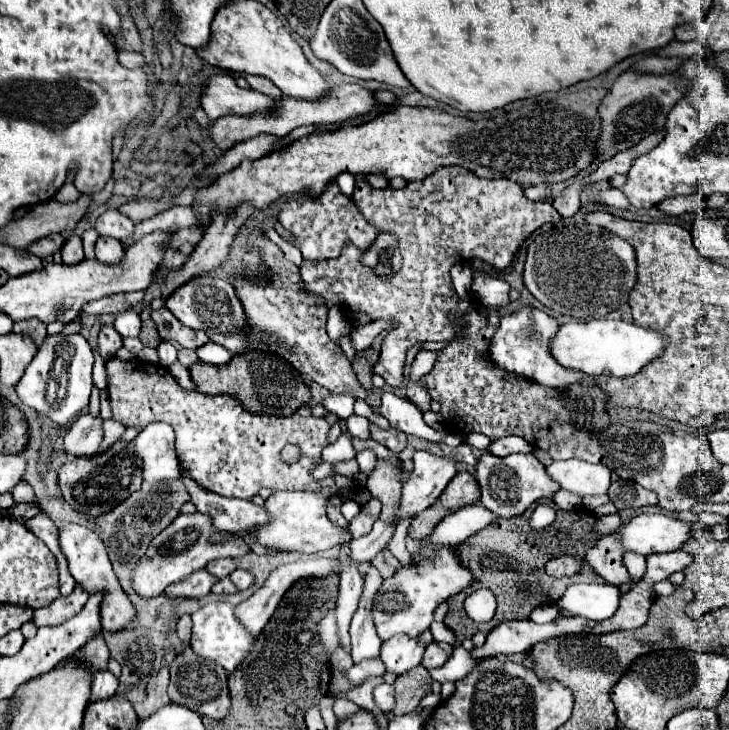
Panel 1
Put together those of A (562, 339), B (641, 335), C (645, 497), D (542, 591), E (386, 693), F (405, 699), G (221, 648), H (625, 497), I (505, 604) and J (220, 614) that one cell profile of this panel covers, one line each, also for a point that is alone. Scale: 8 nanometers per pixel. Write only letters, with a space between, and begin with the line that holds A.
A B
C H
D I
E
F
G J

